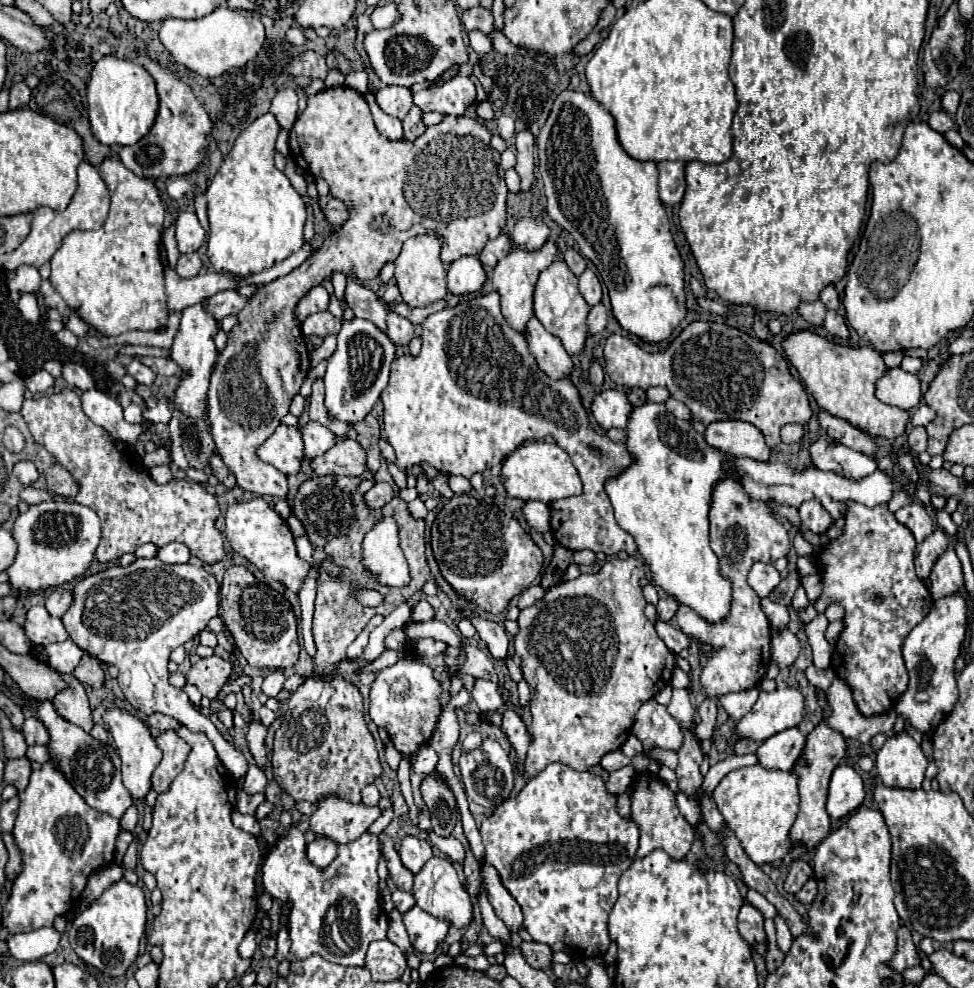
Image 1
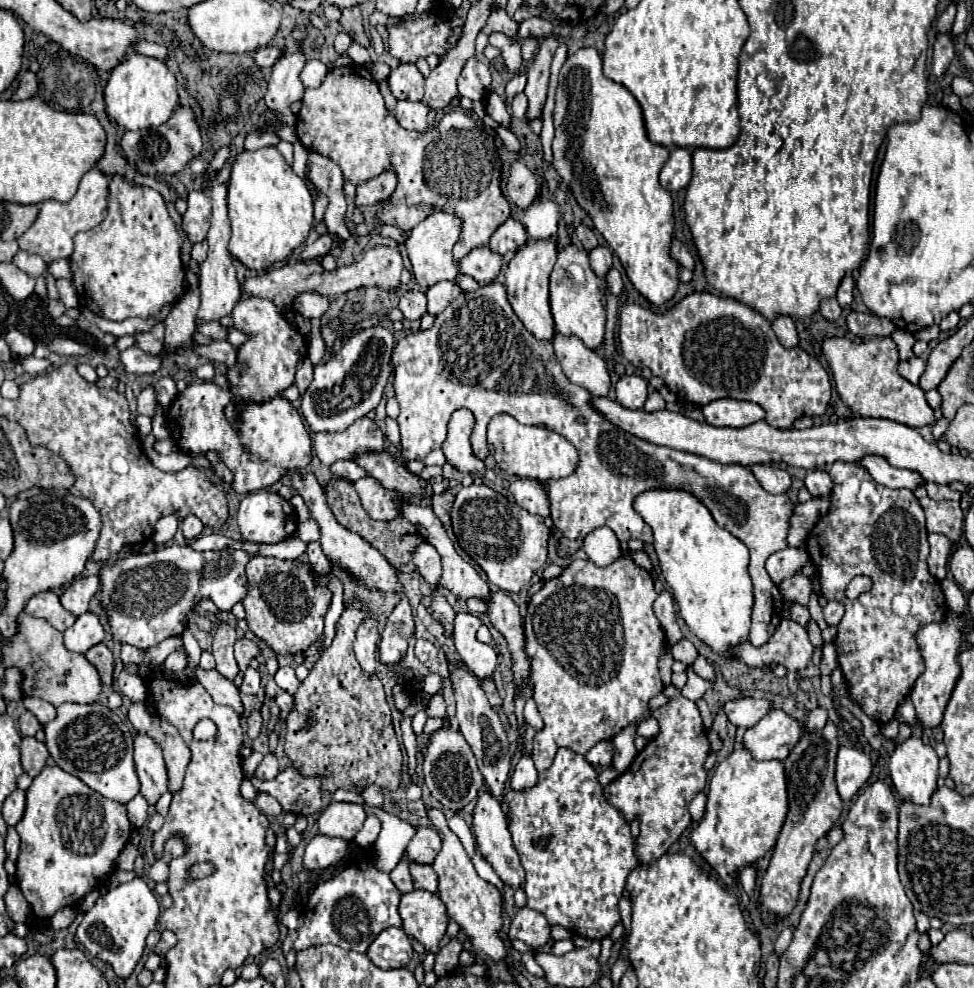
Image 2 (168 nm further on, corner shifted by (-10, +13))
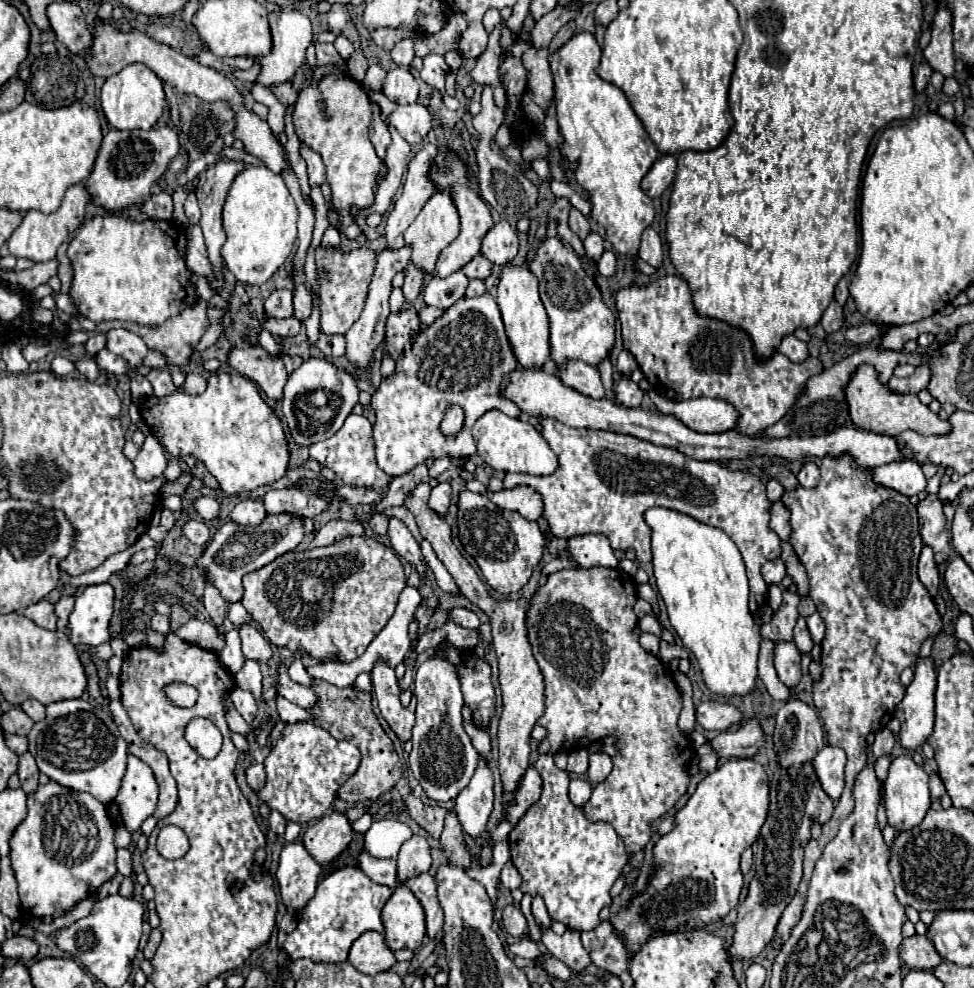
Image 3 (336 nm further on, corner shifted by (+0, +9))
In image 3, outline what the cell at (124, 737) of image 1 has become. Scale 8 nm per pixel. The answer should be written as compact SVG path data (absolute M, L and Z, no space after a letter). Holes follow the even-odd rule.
M129 755L127 759L127 771L125 771L119 795L115 797L115 803L117 801L119 801L121 817L127 831L137 831L141 823L157 809L155 775L151 767L135 755Z

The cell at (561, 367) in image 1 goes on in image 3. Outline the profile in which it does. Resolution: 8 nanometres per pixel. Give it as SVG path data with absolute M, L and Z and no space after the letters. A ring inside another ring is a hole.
M565 361L563 367L555 365L553 375L561 379L567 387L591 397L591 399L601 399L605 397L603 385L601 385L601 375L597 367L583 363L583 361Z

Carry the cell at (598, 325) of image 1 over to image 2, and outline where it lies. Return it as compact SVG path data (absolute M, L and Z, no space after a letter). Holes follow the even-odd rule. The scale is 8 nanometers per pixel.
M611 269L609 273L607 273L607 285L609 285L609 291L611 293L615 293L615 295L619 295L621 293L621 289L623 289L623 279L621 279L621 273L617 271L617 269Z

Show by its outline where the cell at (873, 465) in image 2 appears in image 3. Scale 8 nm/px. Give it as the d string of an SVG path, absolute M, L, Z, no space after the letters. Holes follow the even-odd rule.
M905 459L903 463L891 463L891 467L877 467L871 475L877 485L895 489L907 497L917 495L927 487L927 479L917 461Z

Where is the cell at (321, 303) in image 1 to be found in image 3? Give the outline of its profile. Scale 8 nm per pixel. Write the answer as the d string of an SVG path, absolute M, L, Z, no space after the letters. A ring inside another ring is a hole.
M329 227L329 229L325 231L325 235L323 235L323 241L321 241L321 243L323 243L321 247L325 247L325 249L337 249L337 247L339 247L339 243L341 243L339 231L337 231L335 227Z

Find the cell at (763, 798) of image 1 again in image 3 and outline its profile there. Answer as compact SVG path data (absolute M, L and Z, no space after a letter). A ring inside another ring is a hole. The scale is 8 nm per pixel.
M729 759L697 785L687 805L677 813L677 825L671 833L663 835L653 847L653 861L657 865L657 875L645 889L641 897L635 897L623 911L615 917L615 933L627 941L629 951L635 953L641 945L659 929L675 931L687 927L701 927L725 917L739 901L743 875L739 873L741 853L751 847L767 819L769 811L769 777L765 769L753 759Z

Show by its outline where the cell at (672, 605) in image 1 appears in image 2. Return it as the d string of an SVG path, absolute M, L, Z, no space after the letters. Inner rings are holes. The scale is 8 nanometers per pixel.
M663 591L655 603L653 603L653 611L665 631L665 637L667 641L673 645L677 643L679 639L683 639L681 635L681 629L679 629L679 623L677 623L677 617L675 617L675 605L673 605L673 597L669 591Z

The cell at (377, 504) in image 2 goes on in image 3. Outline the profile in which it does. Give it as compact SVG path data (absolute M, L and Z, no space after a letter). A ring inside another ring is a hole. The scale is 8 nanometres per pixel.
M375 513L369 519L369 527L377 533L377 535L387 535L387 527L389 527L389 519L383 513Z

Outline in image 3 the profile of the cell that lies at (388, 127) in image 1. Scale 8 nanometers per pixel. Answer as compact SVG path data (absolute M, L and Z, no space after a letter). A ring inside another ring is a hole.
M373 91L371 99L381 107L381 111L389 117L391 125L395 125L397 133L409 143L419 143L431 129L431 113L425 105L413 103L413 105L399 105L389 101L383 93Z

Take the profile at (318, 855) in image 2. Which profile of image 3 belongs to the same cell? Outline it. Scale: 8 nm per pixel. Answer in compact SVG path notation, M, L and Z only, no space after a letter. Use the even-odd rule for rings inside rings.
M287 843L281 851L277 881L281 899L291 915L299 915L307 899L315 895L315 885L321 875L321 865L311 857L303 843Z

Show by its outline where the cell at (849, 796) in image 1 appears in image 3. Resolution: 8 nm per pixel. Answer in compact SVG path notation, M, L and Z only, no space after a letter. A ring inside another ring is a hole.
M825 745L823 751L819 751L813 759L817 777L823 785L823 791L837 801L841 797L841 791L845 787L845 763L847 763L847 755L843 749L833 747L833 745Z

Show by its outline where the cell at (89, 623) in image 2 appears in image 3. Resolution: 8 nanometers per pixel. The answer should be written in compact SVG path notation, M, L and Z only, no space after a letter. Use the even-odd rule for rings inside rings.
M107 583L85 587L69 615L69 643L91 645L109 643L114 654L124 658L130 647L122 640L109 639L109 619L113 615L113 587Z

